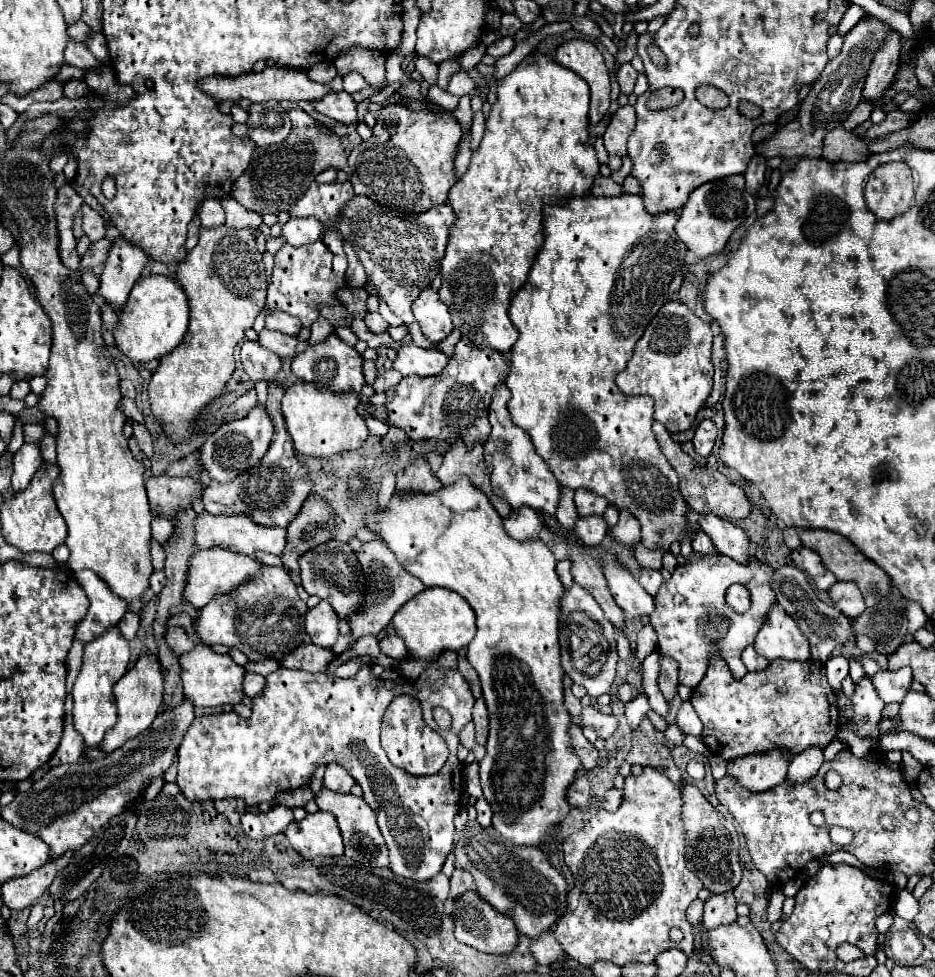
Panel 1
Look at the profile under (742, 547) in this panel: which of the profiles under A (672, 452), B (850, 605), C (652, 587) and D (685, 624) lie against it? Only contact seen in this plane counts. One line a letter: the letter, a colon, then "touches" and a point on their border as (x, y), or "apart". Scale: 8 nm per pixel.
A: touches (716, 515)
B: apart
C: apart
D: touches (735, 560)

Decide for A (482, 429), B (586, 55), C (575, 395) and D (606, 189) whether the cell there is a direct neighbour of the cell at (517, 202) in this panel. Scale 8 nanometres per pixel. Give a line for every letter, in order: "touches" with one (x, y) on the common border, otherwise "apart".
A: touches (484, 346)
B: touches (583, 80)
C: touches (533, 263)
D: touches (593, 183)

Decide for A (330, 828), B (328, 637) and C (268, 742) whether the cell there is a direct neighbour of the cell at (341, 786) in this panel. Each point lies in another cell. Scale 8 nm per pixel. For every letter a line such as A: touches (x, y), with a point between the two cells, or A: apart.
A: apart
B: apart
C: touches (343, 768)

